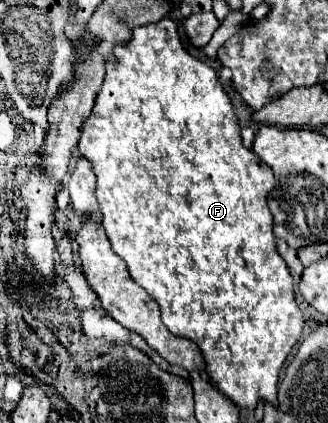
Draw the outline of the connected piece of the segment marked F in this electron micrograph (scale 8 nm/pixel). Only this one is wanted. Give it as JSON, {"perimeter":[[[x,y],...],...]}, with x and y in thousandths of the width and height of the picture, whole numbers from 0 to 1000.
{"perimeter":[[[494,45],[463,59],[427,59],[402,69],[402,92],[384,106],[354,106],[341,130],[323,144],[323,177],[305,206],[305,220],[293,225],[293,243],[280,253],[280,267],[250,291],[250,319],[238,333],[238,357],[256,376],[280,385],[280,404],[293,414],[293,466],[317,508],[317,541],[341,574],[341,589],[390,622],[402,660],[451,688],[457,702],[470,702],[494,730],[494,759],[518,778],[518,787],[543,797],[585,801],[622,849],[628,849],[628,877],[640,901],[695,934],[726,962],[744,957],[780,957],[787,943],[805,943],[811,953],[841,957],[841,910],[848,910],[848,882],[902,816],[902,806],[921,792],[927,773],[927,745],[909,730],[896,712],[896,683],[890,683],[890,650],[866,622],[866,612],[841,593],[841,570],[829,556],[829,504],[811,485],[811,461],[829,447],[835,414],[829,400],[799,385],[780,362],[744,348],[732,324],[732,296],[726,277],[713,267],[713,248],[701,229],[689,225],[659,168],[640,154],[622,154],[610,139],[579,130],[549,92],[543,59],[524,45]]]}

